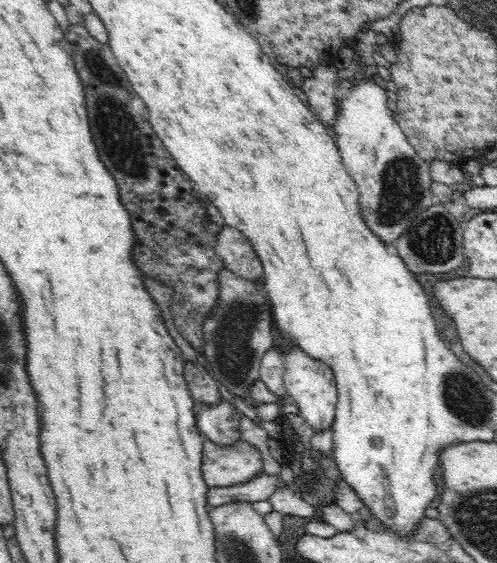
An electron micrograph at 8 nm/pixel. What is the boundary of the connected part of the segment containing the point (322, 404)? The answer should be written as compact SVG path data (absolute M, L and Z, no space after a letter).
M290 347L283 351L284 357L284 388L291 401L298 407L298 415L316 432L322 432L334 421L334 410L337 404L338 390L334 384L334 374L330 367L312 360L299 347Z

